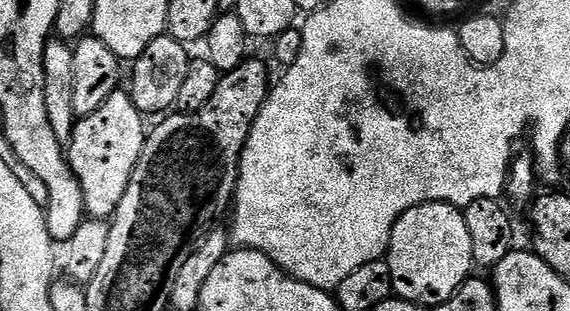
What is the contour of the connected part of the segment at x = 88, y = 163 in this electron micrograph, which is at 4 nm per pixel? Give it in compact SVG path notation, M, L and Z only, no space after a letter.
M130 91L113 93L93 114L74 125L65 155L83 190L83 206L88 217L107 220L114 217L121 198L129 190L133 170L143 153L149 135L144 113L137 110Z

